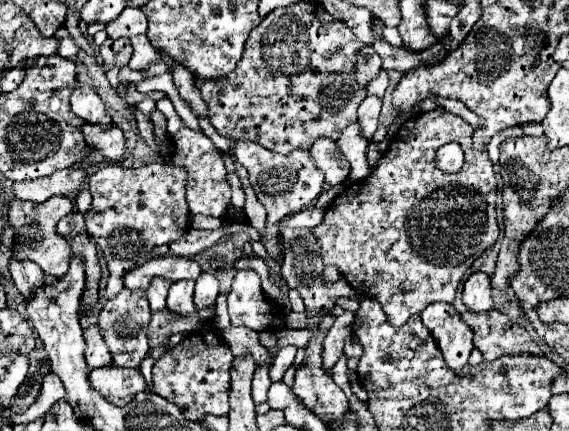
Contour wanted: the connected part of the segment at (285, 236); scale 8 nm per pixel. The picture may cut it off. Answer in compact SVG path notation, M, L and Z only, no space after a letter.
M284 228L282 230L282 246L284 246L284 264L282 264L282 276L286 280L286 284L290 288L296 288L298 294L304 298L306 304L306 312L310 316L314 316L310 328L314 328L318 324L318 318L314 312L324 310L330 312L330 308L334 306L336 298L340 296L348 296L348 298L358 298L358 292L354 292L354 288L350 284L346 284L346 280L338 280L334 284L324 284L322 282L322 260L320 260L320 248L318 242L312 234L310 228Z

